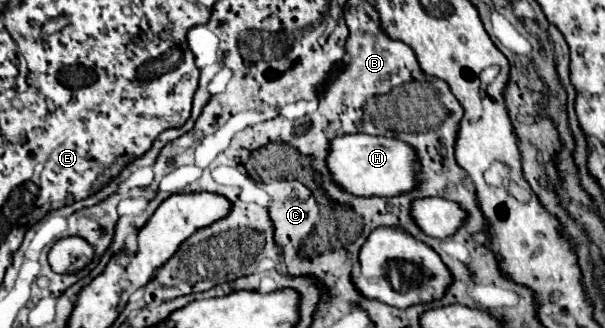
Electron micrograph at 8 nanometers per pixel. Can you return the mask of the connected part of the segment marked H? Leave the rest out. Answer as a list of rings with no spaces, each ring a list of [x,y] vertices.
[[[344,135],[330,143],[328,167],[334,181],[356,197],[396,197],[420,187],[418,173],[422,171],[416,149],[394,137],[378,135]]]

